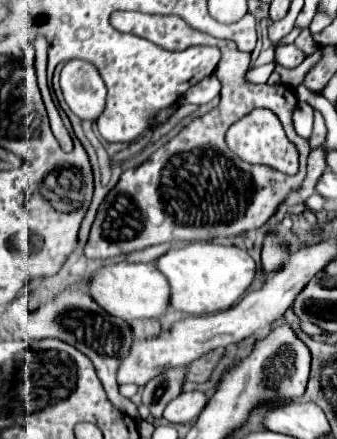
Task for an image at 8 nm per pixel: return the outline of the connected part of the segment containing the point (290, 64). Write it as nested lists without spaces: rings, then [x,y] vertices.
[[[287,44],[275,52],[275,60],[285,68],[297,68],[305,60],[305,54],[295,44]]]

